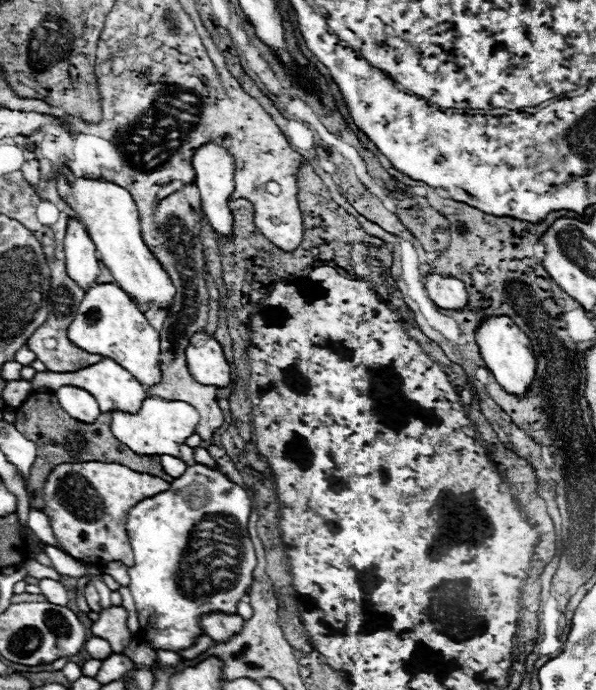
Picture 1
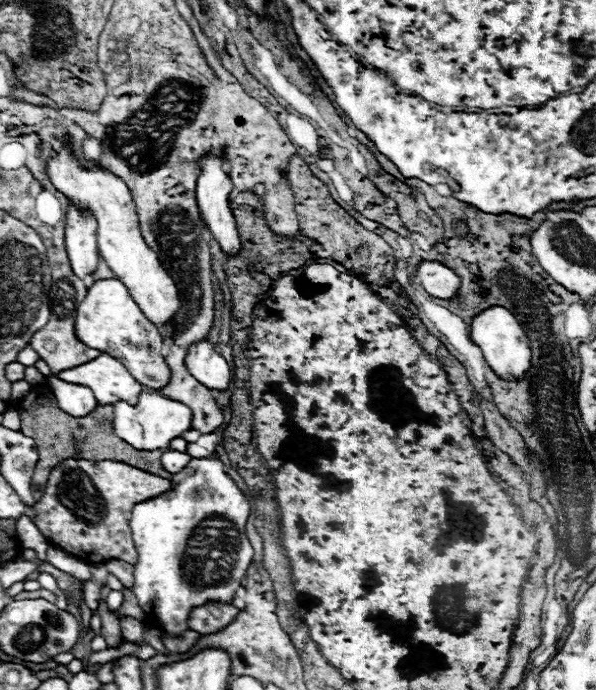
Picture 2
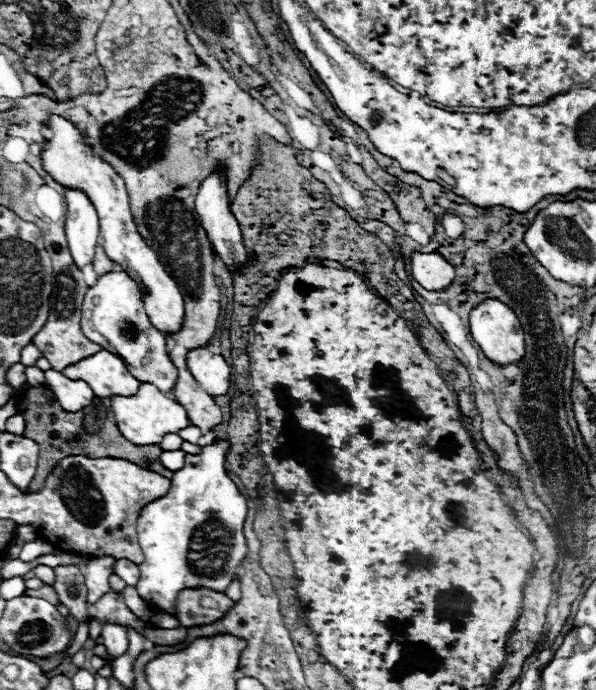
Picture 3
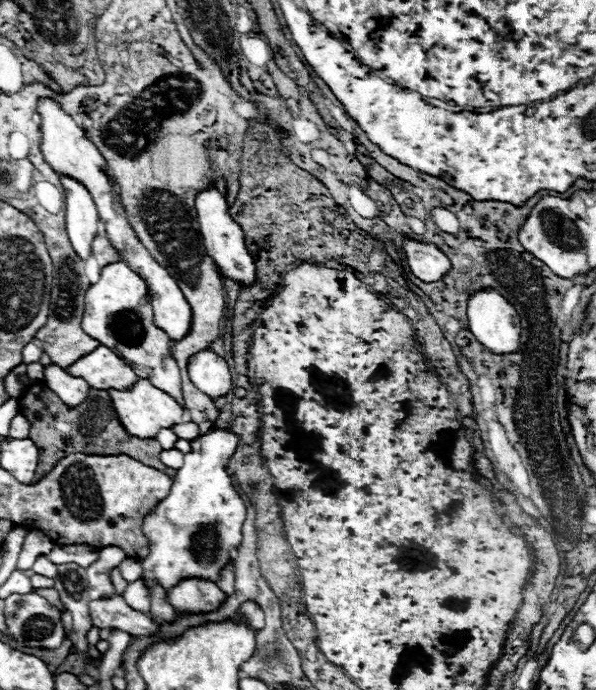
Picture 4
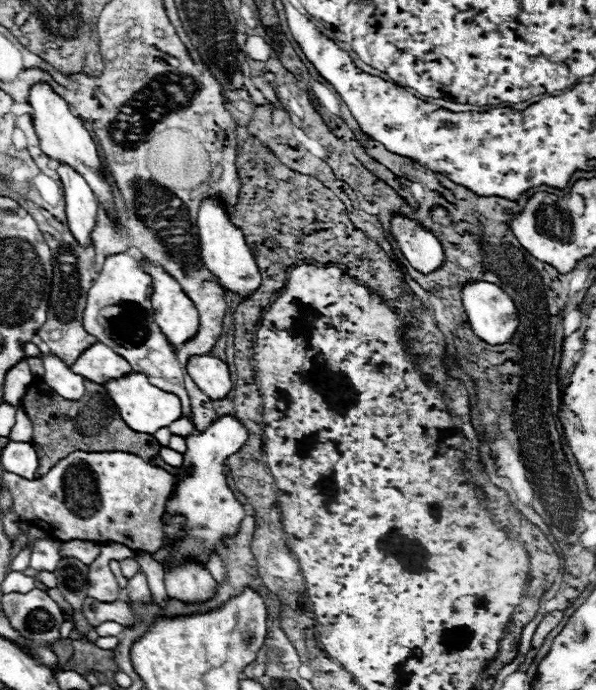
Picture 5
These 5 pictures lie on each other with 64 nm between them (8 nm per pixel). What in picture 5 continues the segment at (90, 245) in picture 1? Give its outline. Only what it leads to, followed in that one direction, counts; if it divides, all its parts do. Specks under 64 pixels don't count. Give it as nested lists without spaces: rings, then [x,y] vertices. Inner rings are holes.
[[[58,164],[56,172],[60,176],[62,190],[64,190],[68,228],[70,228],[72,236],[76,238],[76,242],[82,248],[86,248],[90,242],[90,234],[96,226],[96,216],[98,216],[96,198],[94,198],[90,186],[72,168]]]

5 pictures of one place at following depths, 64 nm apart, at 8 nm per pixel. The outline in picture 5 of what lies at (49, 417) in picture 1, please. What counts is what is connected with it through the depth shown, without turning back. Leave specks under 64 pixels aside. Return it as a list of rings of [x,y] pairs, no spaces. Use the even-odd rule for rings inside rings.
[[[34,378],[34,382],[28,386],[28,392],[24,394],[20,406],[30,416],[32,426],[34,426],[32,444],[34,444],[38,458],[40,458],[36,478],[44,476],[58,460],[62,460],[64,456],[68,456],[74,450],[82,450],[82,452],[130,452],[130,454],[136,454],[154,466],[164,468],[172,476],[178,472],[176,468],[168,466],[158,456],[160,444],[154,436],[134,432],[124,424],[124,420],[118,416],[116,404],[110,400],[106,388],[100,384],[86,380],[86,394],[82,396],[82,400],[70,402],[70,400],[64,400],[62,396],[58,396],[54,390],[50,390],[42,380]]]

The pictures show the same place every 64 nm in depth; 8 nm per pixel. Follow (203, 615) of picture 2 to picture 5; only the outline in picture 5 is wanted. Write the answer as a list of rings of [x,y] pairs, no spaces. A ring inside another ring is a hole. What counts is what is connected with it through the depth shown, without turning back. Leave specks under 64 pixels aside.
[[[184,564],[166,572],[166,592],[182,602],[204,604],[216,594],[216,582],[206,568]]]

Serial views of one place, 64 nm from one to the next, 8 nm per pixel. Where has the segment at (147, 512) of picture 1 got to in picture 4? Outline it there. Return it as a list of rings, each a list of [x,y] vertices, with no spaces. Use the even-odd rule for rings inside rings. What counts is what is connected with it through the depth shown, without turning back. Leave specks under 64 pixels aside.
[[[210,430],[208,434],[200,436],[192,442],[192,452],[184,454],[184,466],[176,470],[174,484],[170,488],[170,494],[160,500],[144,518],[142,532],[148,540],[148,556],[142,560],[142,580],[144,586],[150,590],[154,582],[158,582],[164,588],[164,594],[168,596],[174,586],[178,586],[182,580],[188,578],[202,578],[210,582],[218,582],[220,570],[234,560],[234,550],[238,550],[242,542],[242,522],[246,518],[246,506],[240,494],[236,492],[228,472],[226,462],[236,452],[238,436],[230,430]]]

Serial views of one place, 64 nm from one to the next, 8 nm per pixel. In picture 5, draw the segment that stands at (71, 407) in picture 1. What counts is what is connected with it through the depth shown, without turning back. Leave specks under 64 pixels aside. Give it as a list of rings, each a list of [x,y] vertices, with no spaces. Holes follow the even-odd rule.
[[[48,354],[44,360],[44,382],[66,400],[80,400],[84,396],[84,378],[74,374],[62,360]]]

